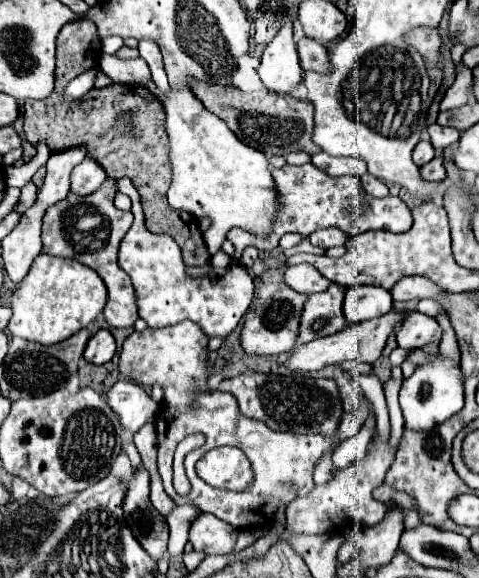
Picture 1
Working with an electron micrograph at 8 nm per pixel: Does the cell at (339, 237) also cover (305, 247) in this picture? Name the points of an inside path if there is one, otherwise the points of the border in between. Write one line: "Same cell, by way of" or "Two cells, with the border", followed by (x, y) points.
Two cells, with the border (307, 238), (313, 245), (321, 247), (321, 249), (325, 250)

